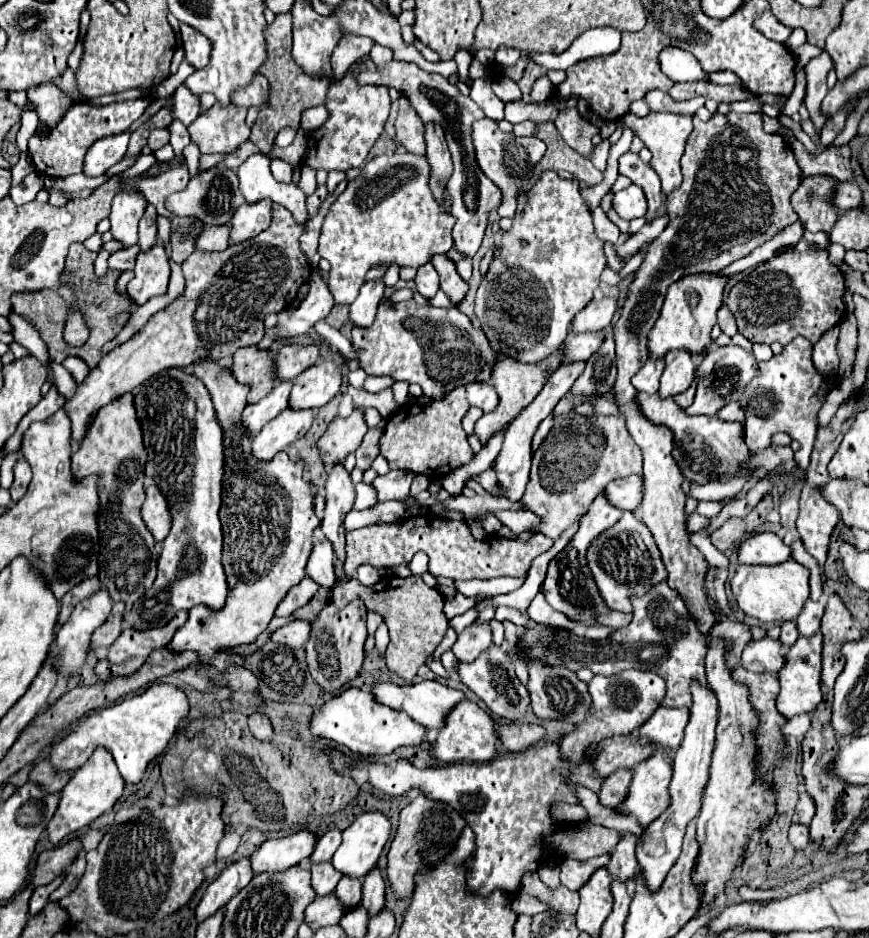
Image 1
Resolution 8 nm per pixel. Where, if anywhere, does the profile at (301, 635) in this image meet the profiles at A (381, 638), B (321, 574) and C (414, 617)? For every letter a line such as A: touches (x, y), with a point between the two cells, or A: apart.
A: apart
B: apart
C: touches (300, 619)

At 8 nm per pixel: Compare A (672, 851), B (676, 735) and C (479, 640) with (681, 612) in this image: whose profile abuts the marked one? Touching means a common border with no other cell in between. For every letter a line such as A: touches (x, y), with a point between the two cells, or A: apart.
A: touches (691, 690)
B: touches (674, 707)
C: apart

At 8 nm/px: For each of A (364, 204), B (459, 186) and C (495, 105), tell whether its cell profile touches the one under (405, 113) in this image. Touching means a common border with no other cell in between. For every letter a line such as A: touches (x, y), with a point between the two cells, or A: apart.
A: touches (415, 154)
B: touches (413, 106)
C: apart

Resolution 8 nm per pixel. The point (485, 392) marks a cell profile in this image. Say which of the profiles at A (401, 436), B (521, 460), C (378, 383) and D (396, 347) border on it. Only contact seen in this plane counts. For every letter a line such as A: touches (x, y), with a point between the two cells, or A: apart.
A: touches (467, 397)
B: apart
C: apart
D: touches (477, 380)

